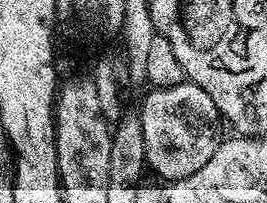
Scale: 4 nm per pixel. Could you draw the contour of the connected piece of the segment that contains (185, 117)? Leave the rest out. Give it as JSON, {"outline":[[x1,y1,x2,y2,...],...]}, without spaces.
{"outline":[[184,82,168,88,151,88,137,109,141,134,145,134,147,168,164,176,167,182,189,178,205,166,221,141,221,117,213,98,201,86]]}

